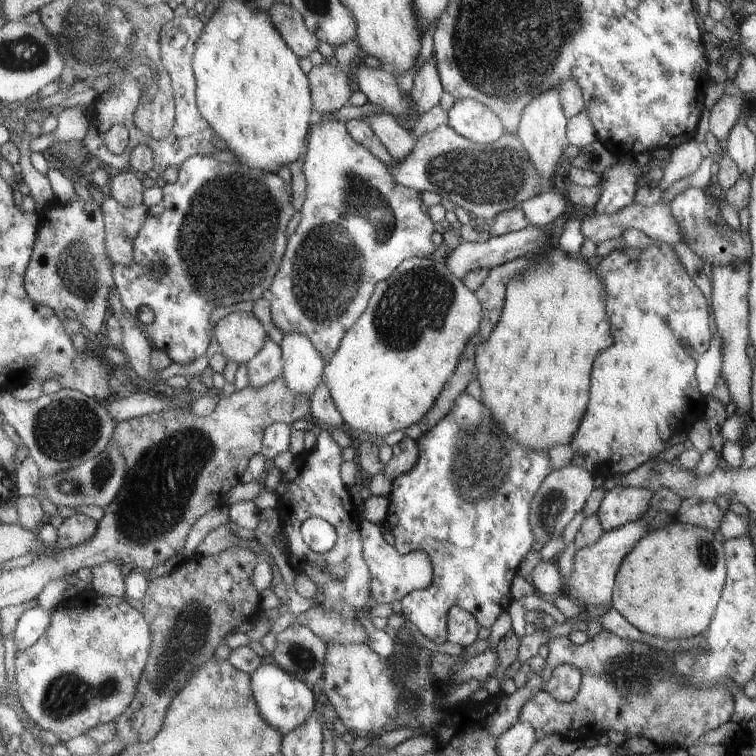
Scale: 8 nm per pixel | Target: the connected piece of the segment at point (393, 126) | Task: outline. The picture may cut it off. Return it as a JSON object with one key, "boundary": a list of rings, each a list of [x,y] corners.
{"boundary":[[[390,113],[374,114],[364,120],[373,128],[382,144],[397,161],[406,159],[415,147],[410,130],[399,125]]]}

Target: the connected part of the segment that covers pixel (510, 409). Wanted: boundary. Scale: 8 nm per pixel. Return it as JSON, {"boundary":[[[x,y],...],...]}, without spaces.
{"boundary":[[[559,248],[541,253],[541,259],[506,286],[506,312],[502,324],[493,328],[487,341],[476,348],[475,365],[481,384],[481,401],[519,445],[533,451],[549,451],[557,444],[570,444],[581,426],[589,402],[592,362],[600,350],[612,346],[610,320],[606,316],[605,284],[584,258],[574,258]]]}

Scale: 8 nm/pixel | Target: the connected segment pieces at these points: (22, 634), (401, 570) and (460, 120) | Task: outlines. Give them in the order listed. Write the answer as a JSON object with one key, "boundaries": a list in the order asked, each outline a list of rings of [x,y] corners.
{"boundaries":[[[[38,606],[24,613],[15,632],[18,652],[32,648],[48,632],[56,610],[58,607],[48,609]]],[[[362,521],[362,540],[364,541],[364,557],[369,571],[372,573],[371,605],[392,603],[401,600],[410,591],[430,586],[433,579],[433,564],[426,551],[418,549],[408,554],[400,554],[384,539],[385,524]]],[[[460,99],[448,111],[446,124],[471,141],[486,144],[502,136],[504,128],[500,119],[485,104],[474,99]]]]}

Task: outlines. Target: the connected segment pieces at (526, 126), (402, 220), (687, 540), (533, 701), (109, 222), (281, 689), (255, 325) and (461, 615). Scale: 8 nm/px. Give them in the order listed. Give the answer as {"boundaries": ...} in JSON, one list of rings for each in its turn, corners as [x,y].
{"boundaries":[[[[561,84],[549,88],[548,91],[542,92],[538,98],[526,106],[516,132],[518,136],[521,136],[522,142],[525,144],[539,175],[542,175],[543,190],[547,188],[548,178],[554,174],[558,158],[562,156],[562,152],[564,152],[564,148],[567,148],[568,144],[568,117],[561,105],[560,87]]],[[[319,114],[317,115],[316,122],[314,123],[314,128],[310,129],[310,140],[309,140],[309,147],[306,151],[306,156],[304,158],[305,163],[303,164],[303,173],[307,182],[307,195],[304,201],[304,204],[301,206],[301,212],[302,212],[302,219],[297,227],[294,234],[290,236],[289,240],[289,250],[286,251],[286,254],[284,258],[281,260],[281,268],[278,271],[278,274],[276,275],[276,278],[274,279],[274,284],[272,287],[270,287],[270,292],[273,295],[273,299],[271,302],[271,326],[277,326],[282,332],[283,335],[290,334],[290,333],[300,333],[305,334],[320,350],[321,355],[327,360],[327,362],[333,358],[333,356],[336,354],[338,347],[341,344],[342,338],[344,338],[345,334],[354,326],[354,323],[357,322],[358,319],[361,318],[363,313],[366,310],[366,307],[369,306],[369,299],[370,294],[374,292],[374,286],[376,284],[380,283],[381,280],[388,279],[390,275],[393,274],[393,272],[396,270],[398,266],[400,266],[401,262],[403,260],[412,258],[412,257],[424,257],[424,258],[430,258],[430,255],[435,251],[434,244],[430,242],[430,238],[432,238],[432,234],[434,234],[434,222],[422,212],[420,209],[421,205],[421,198],[418,195],[418,191],[416,189],[412,190],[412,188],[408,188],[406,185],[400,184],[398,181],[394,180],[394,176],[388,172],[387,166],[379,159],[374,156],[367,148],[364,148],[364,146],[358,146],[358,141],[355,141],[353,139],[353,136],[350,136],[349,129],[347,128],[345,122],[340,122],[340,120],[328,120],[326,122],[321,122],[318,118],[321,118],[321,115],[331,115],[331,114]]],[[[678,520],[644,535],[624,557],[616,573],[611,606],[630,624],[647,635],[660,638],[690,638],[713,622],[728,574],[725,538],[720,532],[684,524]]],[[[602,629],[594,638],[589,638],[584,644],[581,645],[574,644],[567,636],[553,637],[549,639],[547,645],[549,646],[549,655],[545,657],[546,663],[544,664],[544,668],[536,672],[537,676],[541,677],[542,681],[550,680],[553,670],[559,664],[568,663],[572,664],[572,666],[576,666],[576,668],[580,670],[582,680],[580,692],[574,698],[572,698],[570,702],[560,702],[551,694],[548,694],[548,692],[542,690],[534,693],[532,698],[530,698],[530,700],[521,708],[521,716],[519,721],[529,722],[534,727],[535,737],[537,738],[536,741],[542,740],[543,738],[546,738],[546,736],[550,736],[550,734],[558,734],[561,735],[564,740],[578,742],[580,740],[582,741],[592,737],[599,738],[608,730],[616,730],[616,732],[621,732],[626,740],[633,736],[642,736],[642,738],[648,738],[650,742],[654,742],[654,744],[656,744],[660,750],[668,752],[676,748],[689,748],[698,745],[699,740],[707,732],[710,732],[717,726],[731,720],[730,717],[734,712],[734,697],[730,691],[727,691],[726,687],[699,687],[698,685],[687,685],[686,683],[683,683],[682,680],[679,679],[680,676],[678,676],[678,674],[675,672],[674,660],[667,655],[669,653],[667,651],[658,650],[657,648],[654,648],[646,643],[623,639],[622,637],[616,636],[616,634],[606,629]]],[[[106,194],[101,205],[106,220],[106,252],[115,265],[129,265],[133,259],[133,242],[146,220],[149,207],[140,203],[133,207],[121,205],[114,197]]],[[[271,660],[262,662],[250,676],[252,676],[253,697],[257,701],[261,715],[282,734],[288,734],[296,727],[300,727],[315,709],[314,694],[308,688],[308,683],[301,678],[294,678],[294,675],[285,669],[274,666]]],[[[236,311],[218,320],[214,337],[220,343],[221,353],[228,357],[230,361],[236,361],[240,364],[247,363],[261,351],[268,338],[266,333],[266,326],[261,323],[261,320],[257,319],[256,315],[250,316],[248,313]]],[[[452,606],[448,614],[448,640],[466,648],[478,638],[479,622],[462,607]]]]}

